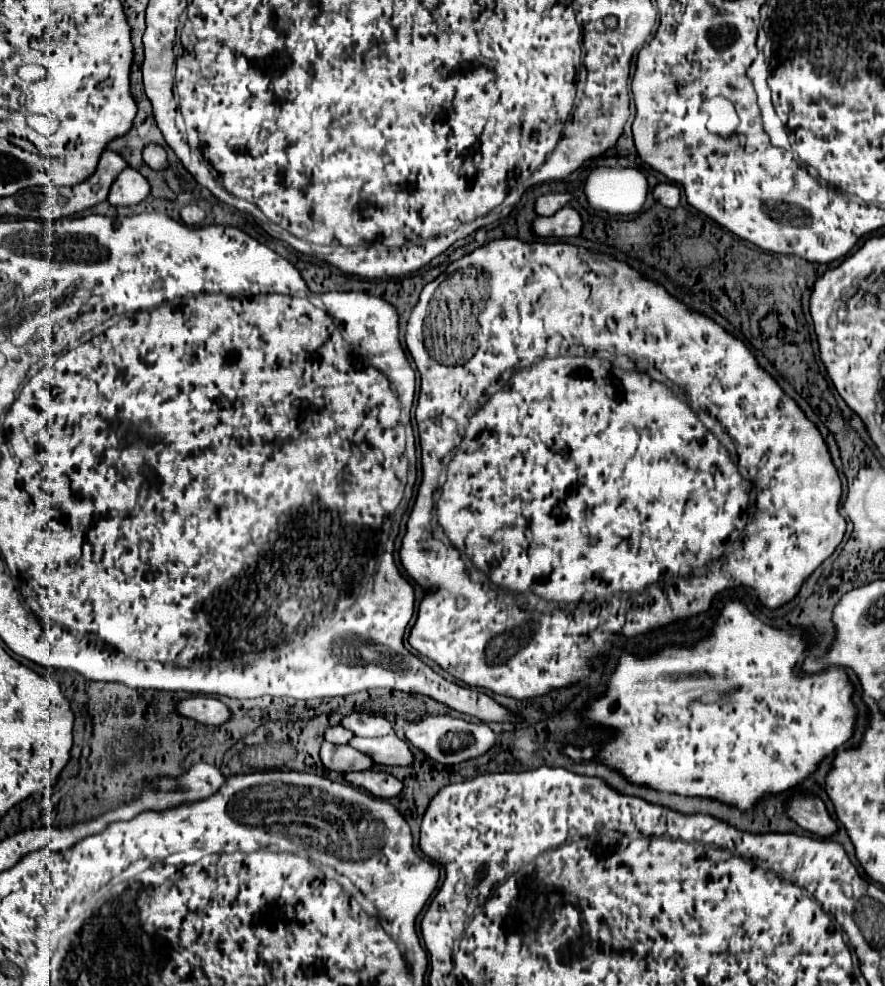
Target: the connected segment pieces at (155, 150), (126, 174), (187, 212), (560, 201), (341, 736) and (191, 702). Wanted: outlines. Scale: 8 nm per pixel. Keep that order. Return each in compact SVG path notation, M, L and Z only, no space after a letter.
M145 145L143 149L143 161L151 167L151 169L165 169L167 167L167 155L165 149L161 145Z
M125 167L115 177L107 201L111 205L137 205L147 195L149 195L149 183L147 183L147 179L139 171L131 169L131 167Z
M187 205L181 209L181 219L187 223L187 225L199 225L203 219L205 219L205 211L197 205Z
M551 193L551 195L543 195L537 199L535 203L535 213L537 215L553 215L555 211L559 211L561 207L565 207L573 197L569 193Z
M335 725L335 727L327 727L325 729L325 741L331 741L331 743L347 743L349 739L353 737L351 731L345 731L345 727L341 725Z
M189 697L177 703L177 713L205 725L221 725L229 719L229 707L215 697Z

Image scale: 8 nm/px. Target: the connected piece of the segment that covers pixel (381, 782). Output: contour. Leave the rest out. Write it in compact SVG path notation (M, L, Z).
M373 769L349 771L349 773L343 773L343 777L345 777L347 783L361 787L361 789L369 791L371 795L379 797L379 799L397 797L403 789L403 783L399 779L395 779L391 773L385 773L385 771L373 771Z

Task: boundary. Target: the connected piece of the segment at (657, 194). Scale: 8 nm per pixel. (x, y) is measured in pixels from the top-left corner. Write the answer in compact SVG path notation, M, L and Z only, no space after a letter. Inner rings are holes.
M659 183L659 185L655 185L655 189L653 189L653 197L655 197L661 205L673 209L673 207L679 205L681 193L679 193L679 189L677 189L675 185L671 185L671 183Z

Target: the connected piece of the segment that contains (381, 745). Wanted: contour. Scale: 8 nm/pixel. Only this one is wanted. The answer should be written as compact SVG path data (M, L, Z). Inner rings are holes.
M389 733L385 737L373 737L373 739L361 739L353 737L349 745L373 759L377 765L411 765L413 755L405 741L401 741L395 733Z

